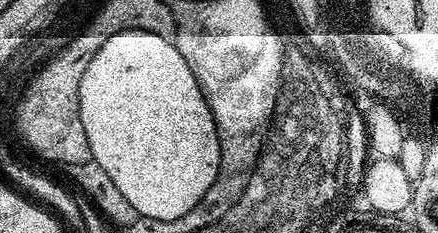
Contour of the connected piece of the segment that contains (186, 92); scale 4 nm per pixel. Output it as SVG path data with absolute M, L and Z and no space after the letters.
M127 29L125 32L119 32L107 39L107 42L99 47L97 55L90 65L93 68L93 80L89 80L89 94L87 94L89 116L85 120L85 128L91 129L93 151L99 153L101 161L107 162L109 176L117 179L117 184L125 184L125 188L135 188L135 196L141 200L143 208L161 208L161 210L169 210L175 214L185 212L189 208L189 204L193 204L193 200L197 200L197 195L200 192L205 192L213 174L219 174L219 168L215 162L215 138L211 138L212 121L208 120L207 113L205 113L205 108L209 103L199 96L197 85L191 86L194 79L194 75L191 74L191 66L188 65L187 60L172 39L139 29Z

